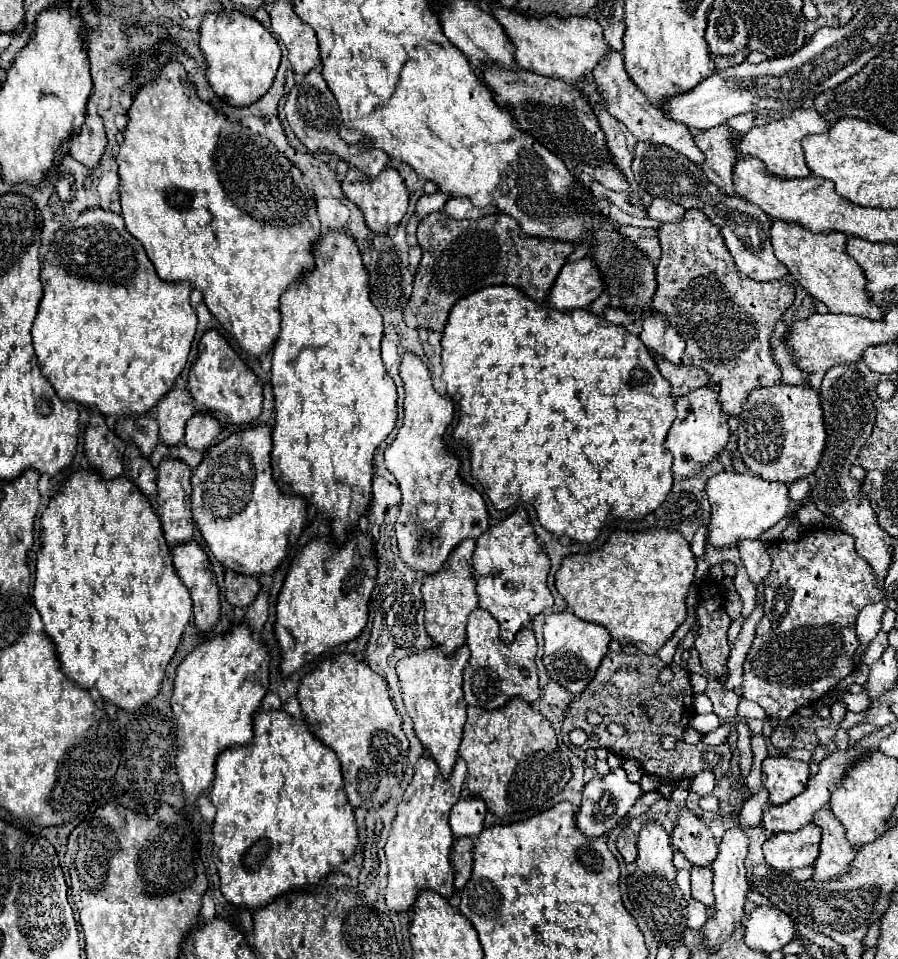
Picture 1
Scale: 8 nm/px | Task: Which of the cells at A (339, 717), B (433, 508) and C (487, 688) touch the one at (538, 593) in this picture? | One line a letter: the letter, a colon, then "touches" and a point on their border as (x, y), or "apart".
A: apart
B: touches (483, 533)
C: touches (498, 627)

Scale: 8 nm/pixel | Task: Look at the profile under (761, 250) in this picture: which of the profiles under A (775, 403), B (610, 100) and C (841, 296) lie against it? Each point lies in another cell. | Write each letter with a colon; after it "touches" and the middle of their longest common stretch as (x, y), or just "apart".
A: apart
B: touches (672, 149)
C: touches (775, 253)

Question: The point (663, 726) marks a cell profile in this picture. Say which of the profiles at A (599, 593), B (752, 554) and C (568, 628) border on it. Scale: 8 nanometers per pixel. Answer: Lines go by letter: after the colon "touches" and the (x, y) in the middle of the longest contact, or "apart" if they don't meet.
A: touches (646, 654)
B: apart
C: touches (593, 675)

